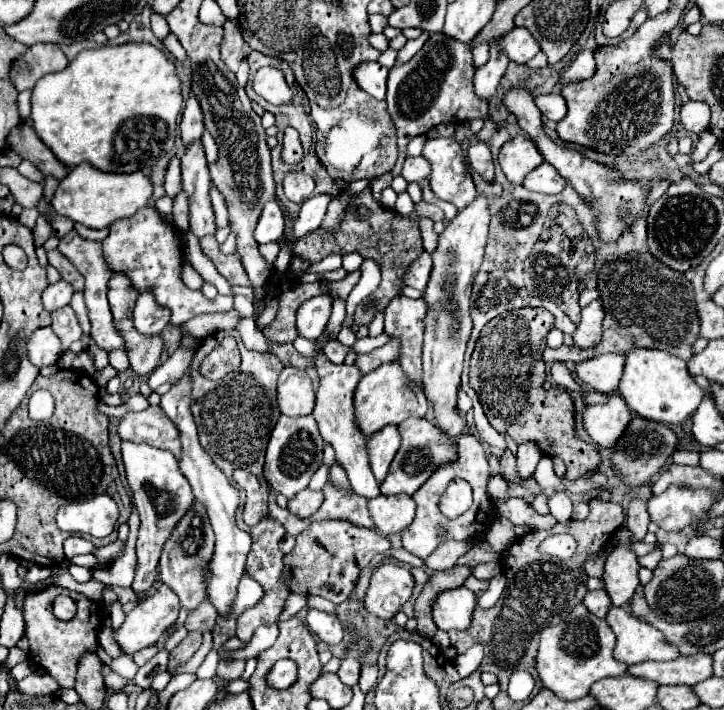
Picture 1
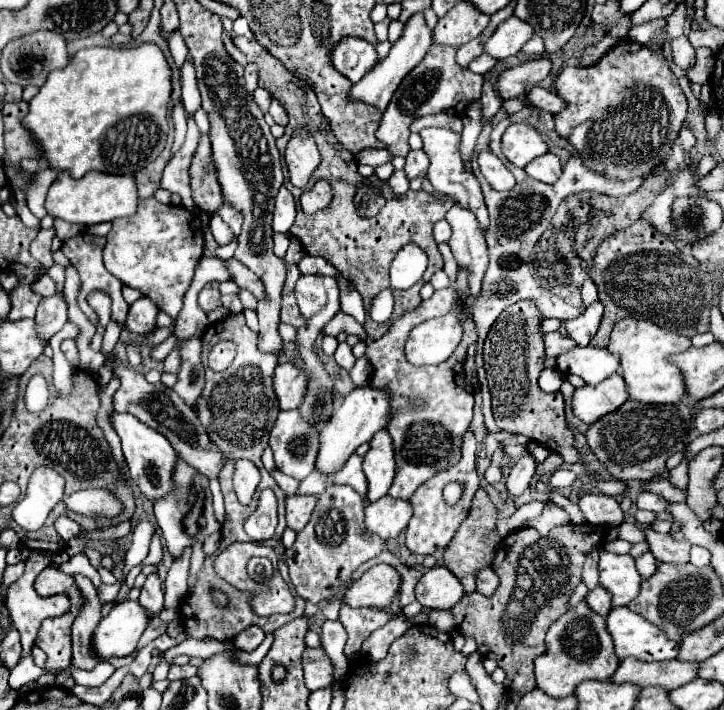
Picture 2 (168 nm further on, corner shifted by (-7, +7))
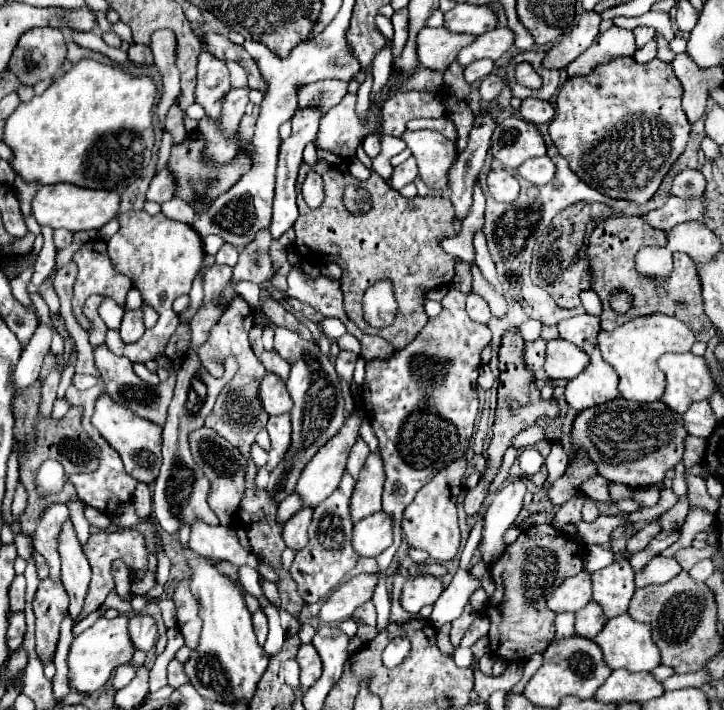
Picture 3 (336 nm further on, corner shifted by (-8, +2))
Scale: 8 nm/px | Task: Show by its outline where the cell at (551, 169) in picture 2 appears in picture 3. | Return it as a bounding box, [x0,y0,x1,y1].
[518,156,554,186]

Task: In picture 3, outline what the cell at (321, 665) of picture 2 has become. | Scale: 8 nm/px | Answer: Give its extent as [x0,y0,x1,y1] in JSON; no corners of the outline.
[296,644,322,690]

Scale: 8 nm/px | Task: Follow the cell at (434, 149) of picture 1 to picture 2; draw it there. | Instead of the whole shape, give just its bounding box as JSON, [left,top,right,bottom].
[419,127,489,229]

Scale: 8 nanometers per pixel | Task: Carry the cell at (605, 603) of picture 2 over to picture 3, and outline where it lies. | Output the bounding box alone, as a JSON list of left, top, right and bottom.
[574,602,606,638]

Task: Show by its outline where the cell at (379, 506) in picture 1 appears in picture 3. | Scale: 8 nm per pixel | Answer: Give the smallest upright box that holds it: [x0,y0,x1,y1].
[352,512,392,558]

